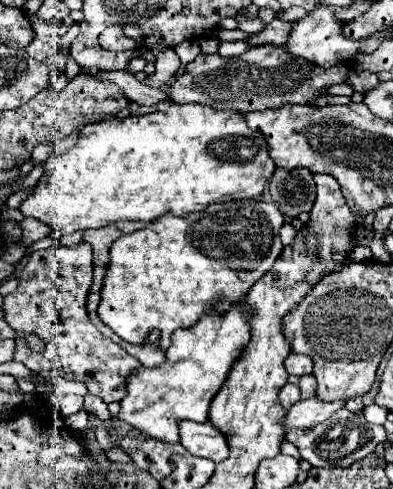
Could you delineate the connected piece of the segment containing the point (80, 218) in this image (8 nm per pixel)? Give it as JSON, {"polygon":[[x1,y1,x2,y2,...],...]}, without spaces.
{"polygon":[[171,103,167,111,149,115,131,115,125,119,105,119,79,129,77,145,69,151,53,151,47,159,45,175,19,211,33,217,61,235,75,231,99,229,117,221,153,221,159,215,173,213,185,217,191,211,203,211,211,203,251,199,263,193,275,171,275,163,267,155,267,143,261,133,247,127,237,111,217,111,205,105]]}

